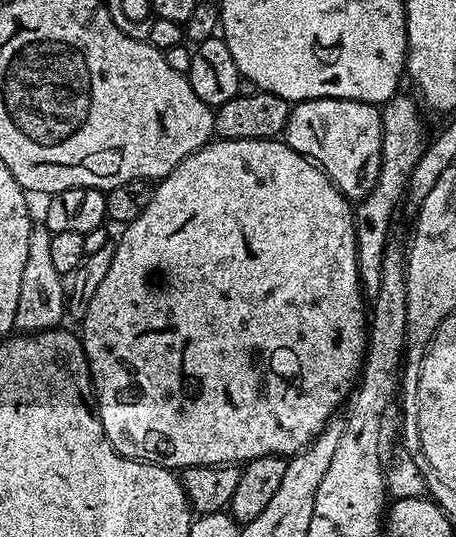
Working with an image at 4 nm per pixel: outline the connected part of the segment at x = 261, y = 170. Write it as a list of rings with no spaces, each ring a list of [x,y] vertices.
[[[281,138],[277,139],[219,139],[206,144],[199,151],[193,151],[172,173],[163,179],[157,180],[152,201],[148,201],[148,209],[136,217],[136,221],[125,224],[123,233],[114,243],[112,265],[108,265],[108,273],[96,293],[92,293],[92,301],[88,304],[88,313],[80,321],[80,338],[82,347],[86,350],[86,360],[90,362],[90,378],[94,389],[94,398],[98,409],[98,416],[104,425],[104,433],[108,441],[118,450],[119,455],[142,460],[143,463],[155,463],[157,467],[181,469],[192,465],[245,465],[256,457],[281,455],[289,457],[297,455],[310,443],[314,442],[328,424],[335,418],[338,406],[345,404],[351,398],[362,374],[362,361],[366,358],[366,334],[368,332],[368,303],[362,293],[362,286],[358,280],[358,266],[356,265],[356,225],[354,224],[354,207],[351,200],[340,193],[338,186],[326,176],[326,172],[312,159],[306,159],[296,149],[292,149]]]

